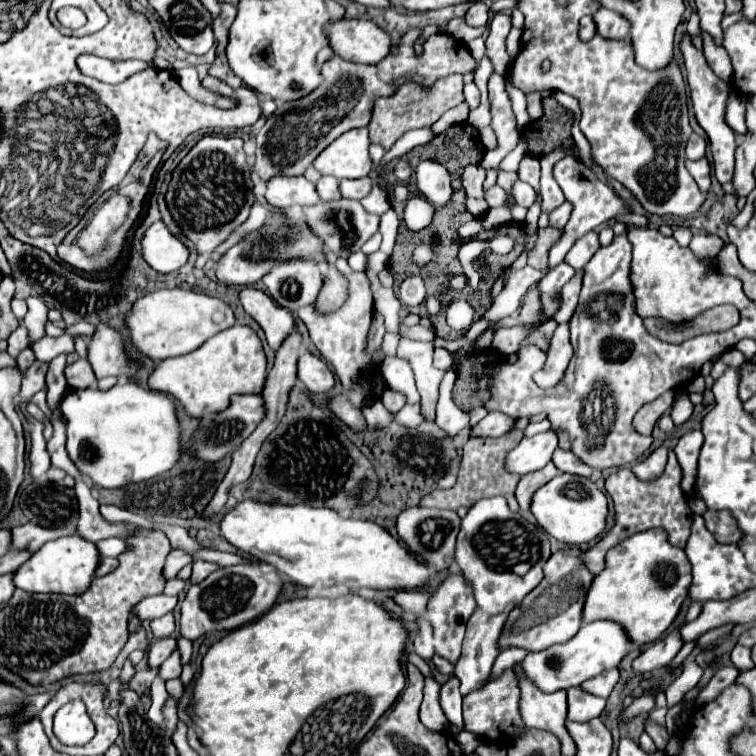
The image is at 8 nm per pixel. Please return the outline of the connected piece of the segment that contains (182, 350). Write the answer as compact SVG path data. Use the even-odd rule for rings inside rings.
M163 289L143 295L127 315L127 333L133 345L153 361L187 355L199 349L209 337L235 325L233 309L217 297L191 289Z

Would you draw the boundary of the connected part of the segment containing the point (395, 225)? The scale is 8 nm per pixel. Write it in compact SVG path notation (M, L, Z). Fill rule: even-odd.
M390 208L380 217L378 229L382 235L380 250L385 253L388 259L393 253L393 248L396 242L396 237L398 235L400 223L401 221L392 208Z

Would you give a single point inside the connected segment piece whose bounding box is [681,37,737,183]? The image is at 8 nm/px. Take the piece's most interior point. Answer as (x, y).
(709, 93)

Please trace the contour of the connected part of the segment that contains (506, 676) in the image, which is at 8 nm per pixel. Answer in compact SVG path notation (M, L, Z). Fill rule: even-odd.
M505 669L501 677L489 681L485 689L479 689L477 693L469 693L463 697L463 723L467 731L477 733L479 737L491 743L493 743L493 727L507 741L513 741L521 733L523 721L519 715L519 687L511 685L511 669Z

